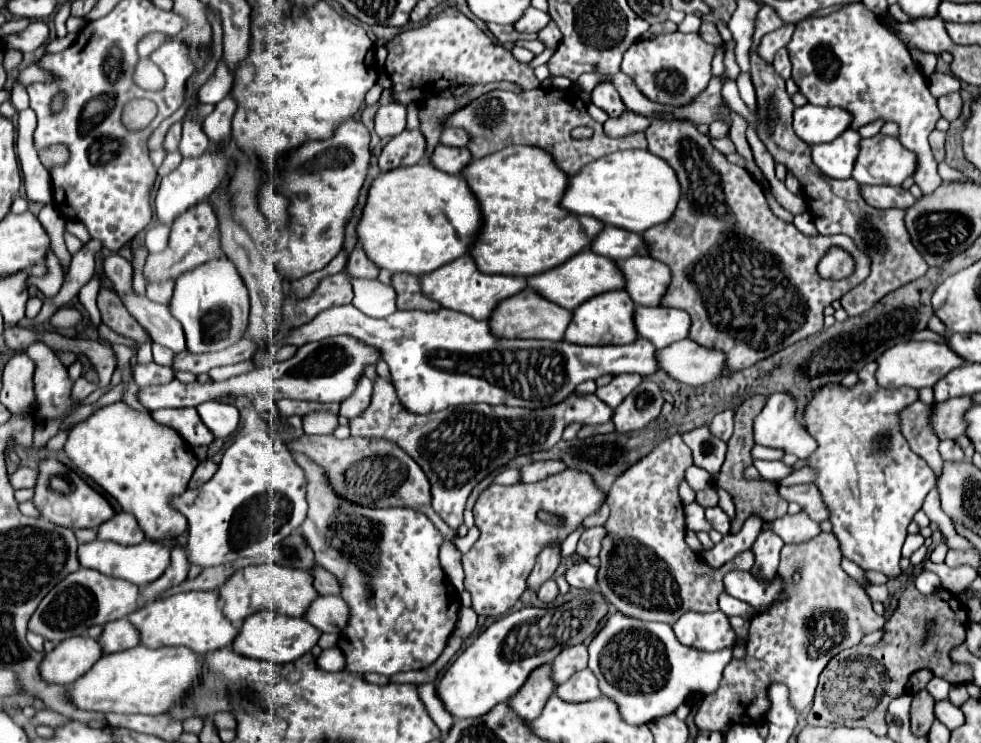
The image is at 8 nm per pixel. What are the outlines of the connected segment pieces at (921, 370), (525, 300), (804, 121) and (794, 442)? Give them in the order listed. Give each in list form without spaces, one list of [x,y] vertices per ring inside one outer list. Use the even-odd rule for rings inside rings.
[[[906,341],[906,343],[898,343],[896,347],[890,347],[888,351],[884,351],[884,355],[880,355],[876,363],[878,363],[876,381],[880,383],[880,387],[922,389],[922,387],[934,387],[938,379],[948,375],[952,369],[960,367],[964,361],[954,351],[950,351],[948,345],[938,345],[932,341]]]
[[[526,287],[524,291],[500,301],[496,311],[492,311],[492,319],[488,319],[488,325],[490,325],[492,335],[496,335],[496,337],[560,341],[564,337],[564,331],[570,321],[572,321],[572,313],[568,309],[548,303],[544,297],[540,297],[538,293],[534,293],[532,289]]]
[[[806,103],[804,107],[794,109],[794,131],[806,143],[828,143],[836,139],[842,131],[850,127],[850,121],[852,121],[852,115],[840,107],[816,107]]]
[[[774,393],[754,421],[754,439],[758,445],[784,449],[804,461],[816,451],[816,439],[804,431],[804,425],[796,419],[796,409],[792,393]]]

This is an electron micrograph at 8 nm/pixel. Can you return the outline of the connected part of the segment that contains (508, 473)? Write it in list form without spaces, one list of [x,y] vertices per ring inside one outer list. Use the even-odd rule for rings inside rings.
[[[506,469],[502,473],[498,473],[492,481],[492,485],[514,485],[520,481],[520,475],[518,475],[518,469]]]

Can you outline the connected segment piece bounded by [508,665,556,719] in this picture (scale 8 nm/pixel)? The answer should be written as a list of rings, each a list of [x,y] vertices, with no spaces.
[[[542,665],[532,671],[524,687],[508,701],[508,707],[522,719],[536,719],[554,689],[556,687],[550,679],[550,665]]]

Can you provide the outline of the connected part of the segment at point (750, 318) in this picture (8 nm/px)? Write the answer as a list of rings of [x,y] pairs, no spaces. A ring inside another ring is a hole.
[[[652,119],[652,125],[646,131],[646,139],[648,151],[670,163],[682,187],[680,203],[672,219],[642,233],[650,257],[666,263],[672,271],[670,287],[662,295],[660,305],[688,311],[688,315],[692,317],[688,339],[708,349],[726,353],[726,367],[722,377],[752,367],[754,363],[774,355],[776,351],[818,333],[824,325],[824,307],[840,299],[846,291],[868,277],[870,259],[862,251],[858,251],[852,239],[848,239],[846,235],[818,235],[814,239],[808,239],[792,223],[778,219],[770,211],[762,187],[752,179],[752,175],[744,167],[728,163],[726,157],[710,145],[710,139],[698,133],[694,123]],[[832,247],[844,249],[854,259],[854,271],[850,277],[832,281],[818,275],[816,265]]]

